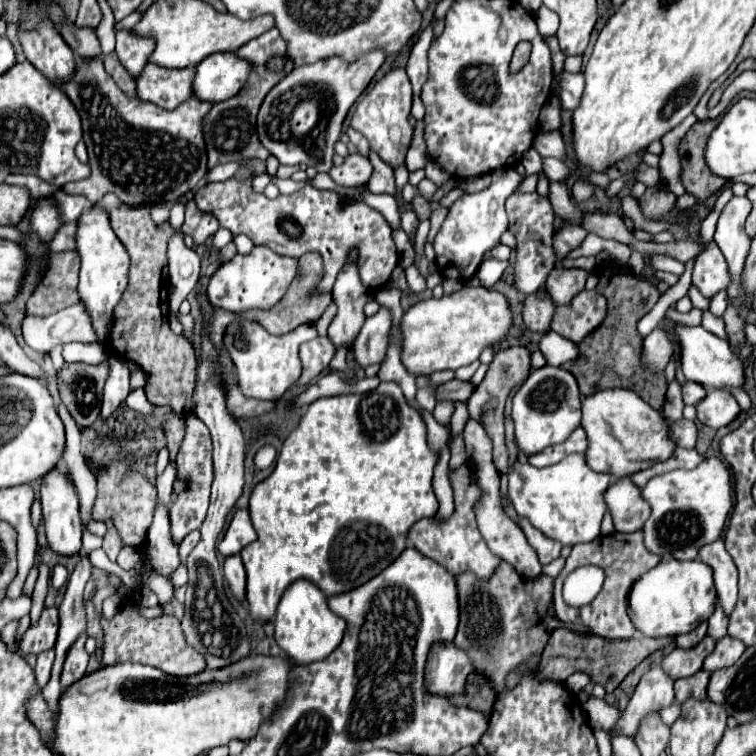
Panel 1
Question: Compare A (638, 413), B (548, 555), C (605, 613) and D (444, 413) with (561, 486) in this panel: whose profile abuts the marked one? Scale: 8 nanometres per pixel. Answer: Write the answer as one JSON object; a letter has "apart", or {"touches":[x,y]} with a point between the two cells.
{"A":{"touches":[596,470]},"B":{"touches":[541,531]},"C":{"touches":[586,542]},"D":"apart"}

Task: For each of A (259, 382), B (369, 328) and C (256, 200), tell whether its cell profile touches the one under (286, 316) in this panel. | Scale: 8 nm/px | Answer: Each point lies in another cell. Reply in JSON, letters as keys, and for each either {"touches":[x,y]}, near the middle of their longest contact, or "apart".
{"A":{"touches":[274,334]},"B":"apart","C":{"touches":[323,269]}}

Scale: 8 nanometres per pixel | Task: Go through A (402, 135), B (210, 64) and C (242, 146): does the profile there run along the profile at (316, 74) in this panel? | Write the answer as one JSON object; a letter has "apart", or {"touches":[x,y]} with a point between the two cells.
{"A":{"touches":[357,101]},"B":"apart","C":{"touches":[258,112]}}

